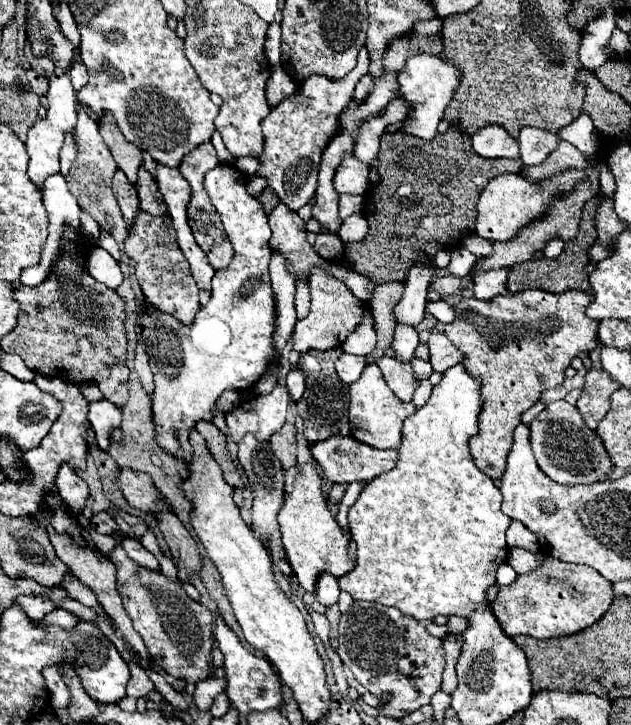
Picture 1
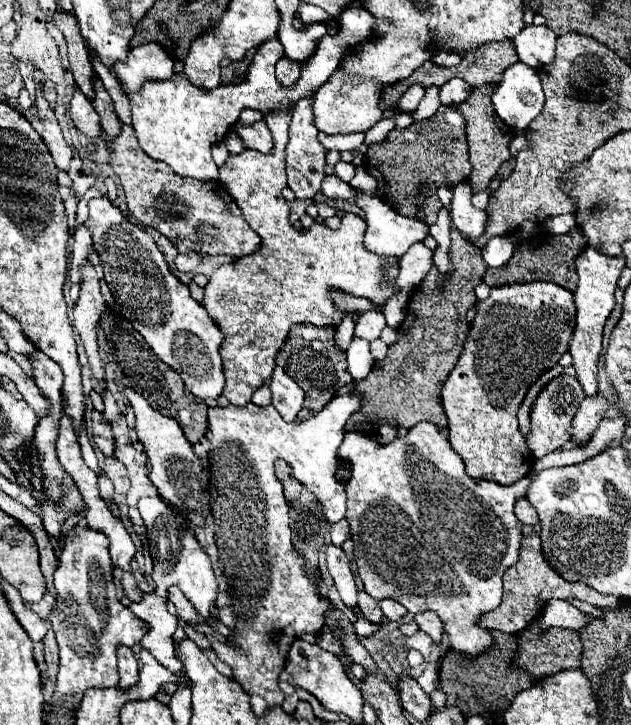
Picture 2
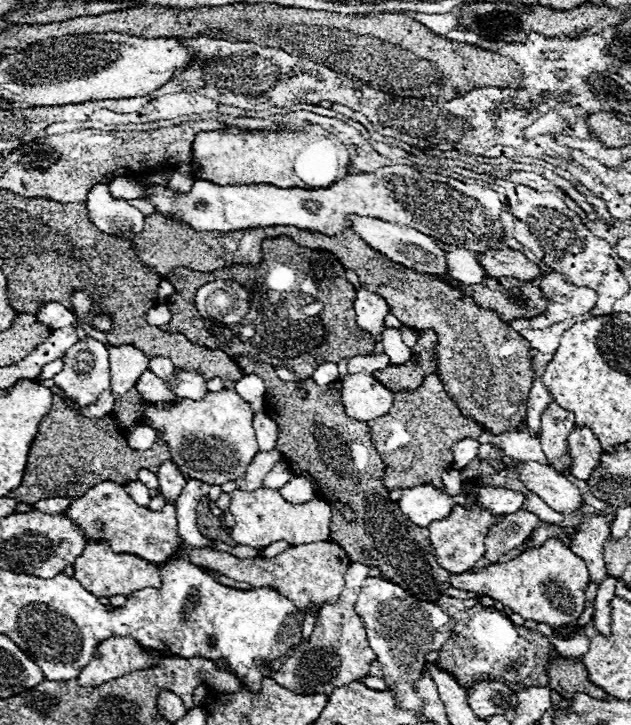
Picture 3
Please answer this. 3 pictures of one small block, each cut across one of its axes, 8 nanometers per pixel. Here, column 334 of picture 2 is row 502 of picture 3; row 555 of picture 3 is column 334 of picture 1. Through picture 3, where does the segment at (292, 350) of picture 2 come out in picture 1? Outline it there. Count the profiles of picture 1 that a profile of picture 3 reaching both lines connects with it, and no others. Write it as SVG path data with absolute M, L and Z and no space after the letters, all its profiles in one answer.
M340 346L330 348L330 350L312 350L306 354L300 354L298 370L306 374L306 390L302 398L296 402L298 414L302 418L304 426L304 438L308 442L320 442L328 436L346 436L350 434L350 424L348 424L348 384L340 380L334 362L344 354Z

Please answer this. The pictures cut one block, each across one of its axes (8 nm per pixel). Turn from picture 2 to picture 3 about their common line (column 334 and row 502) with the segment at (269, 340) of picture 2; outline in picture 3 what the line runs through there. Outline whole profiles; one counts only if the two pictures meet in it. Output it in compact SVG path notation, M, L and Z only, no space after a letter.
M258 488L254 492L234 490L230 492L230 512L236 518L236 524L230 528L230 536L244 546L266 548L272 542L286 540L288 544L312 544L316 540L328 542L330 538L330 522L332 522L332 506L320 498L314 498L306 504L290 504L286 502L278 490Z

